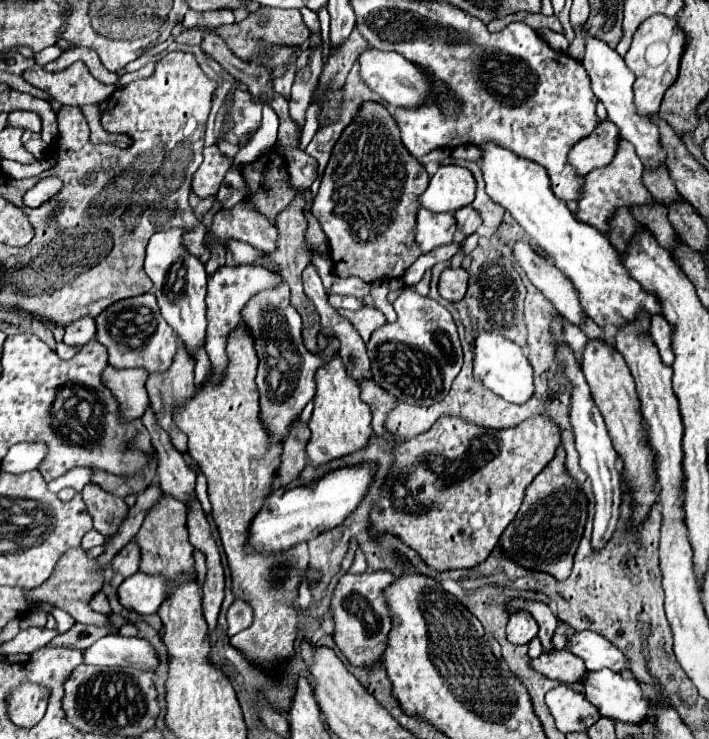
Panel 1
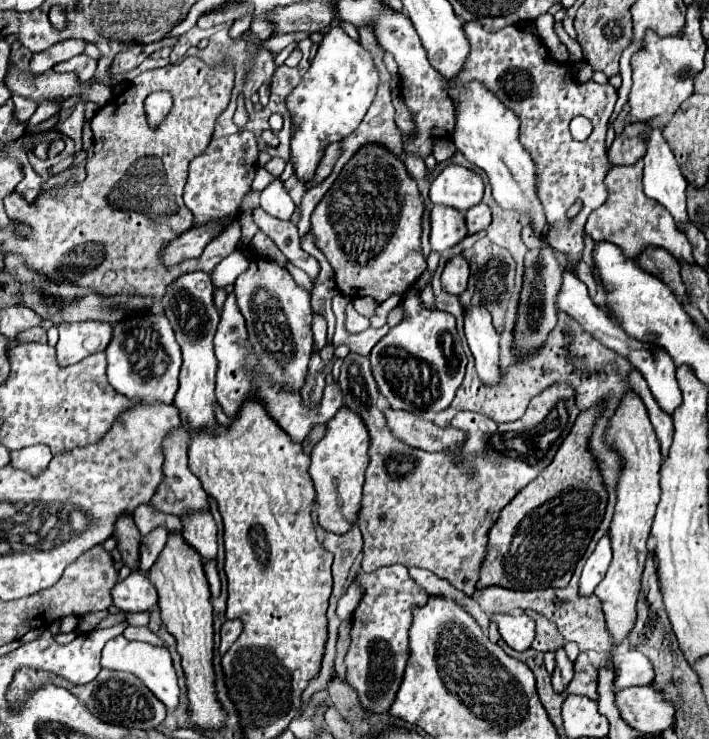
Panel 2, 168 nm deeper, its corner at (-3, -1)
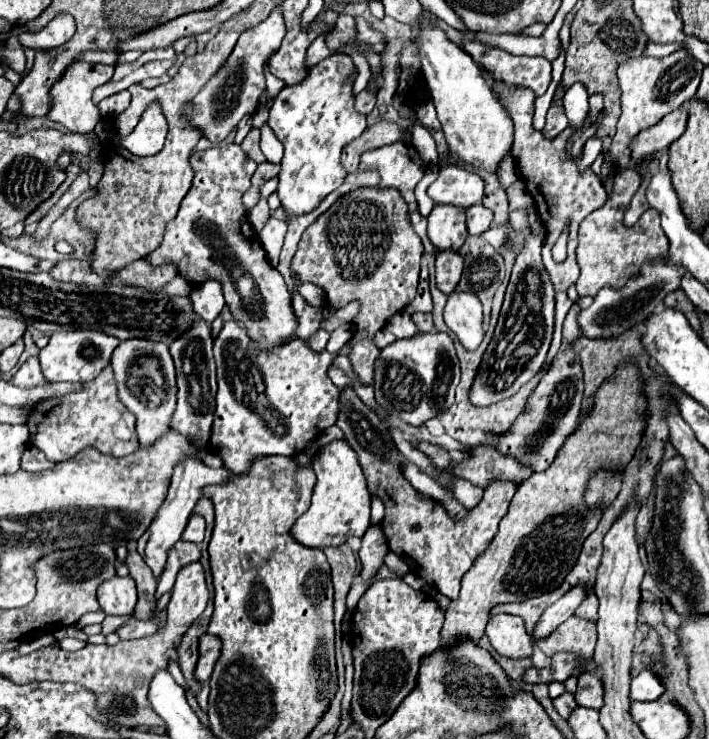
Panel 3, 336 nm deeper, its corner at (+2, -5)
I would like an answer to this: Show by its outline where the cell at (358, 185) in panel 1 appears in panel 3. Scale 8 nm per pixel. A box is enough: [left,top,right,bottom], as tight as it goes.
[291,186,423,384]

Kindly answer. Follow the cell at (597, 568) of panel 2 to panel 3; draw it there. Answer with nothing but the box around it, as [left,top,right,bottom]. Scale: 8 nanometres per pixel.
[535,586,587,638]

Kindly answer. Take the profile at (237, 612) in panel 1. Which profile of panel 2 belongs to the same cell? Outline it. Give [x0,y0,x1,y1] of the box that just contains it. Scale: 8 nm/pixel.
[220,620,242,654]

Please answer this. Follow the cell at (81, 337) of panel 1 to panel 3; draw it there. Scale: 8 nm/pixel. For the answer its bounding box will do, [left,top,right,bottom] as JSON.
[39,330,119,382]

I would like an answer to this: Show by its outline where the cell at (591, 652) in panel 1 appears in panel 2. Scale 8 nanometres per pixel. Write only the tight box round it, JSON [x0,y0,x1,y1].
[612,650,654,690]

